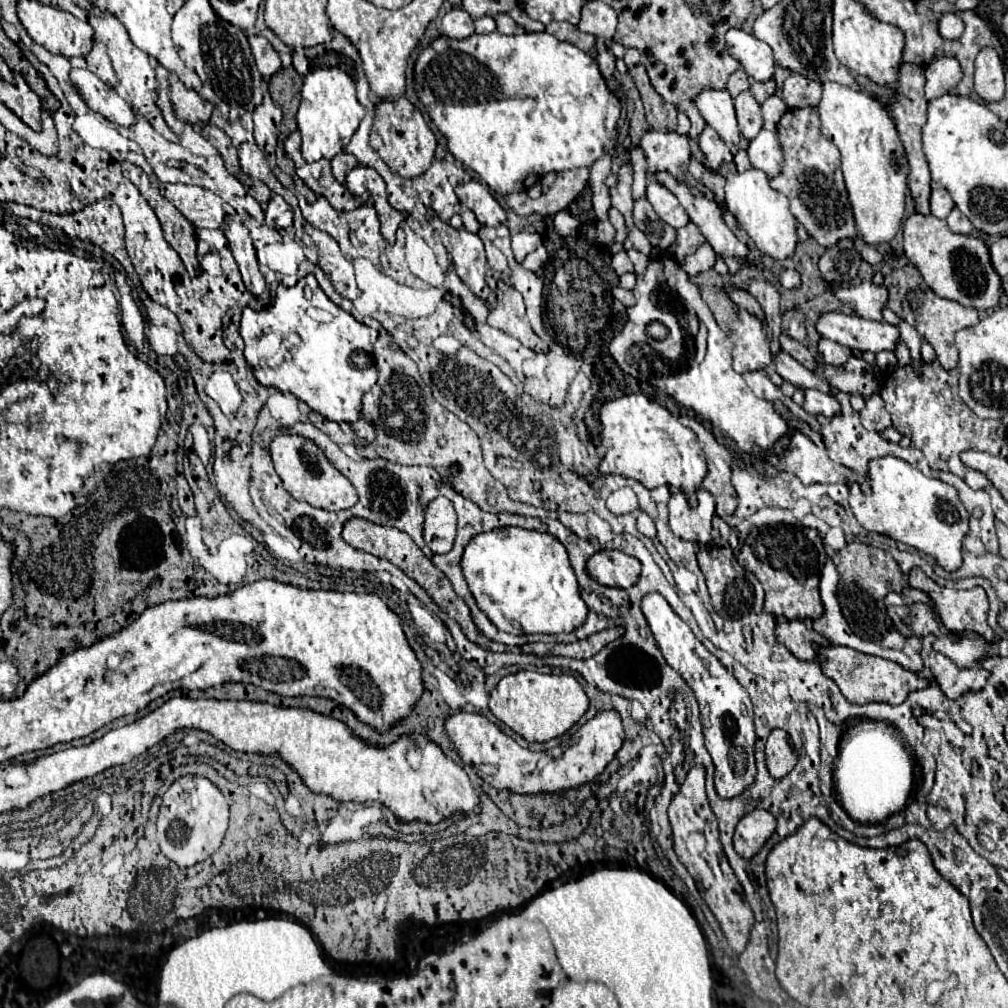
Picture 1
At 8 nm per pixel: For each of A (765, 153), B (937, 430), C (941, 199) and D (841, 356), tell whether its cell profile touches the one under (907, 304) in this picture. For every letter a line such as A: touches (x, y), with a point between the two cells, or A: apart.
A: apart
B: touches (944, 367)
C: apart
D: apart

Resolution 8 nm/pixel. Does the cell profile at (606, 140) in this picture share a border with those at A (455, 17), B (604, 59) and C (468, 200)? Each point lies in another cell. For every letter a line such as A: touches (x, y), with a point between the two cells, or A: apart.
A: touches (458, 39)
B: touches (599, 69)
C: touches (486, 185)

